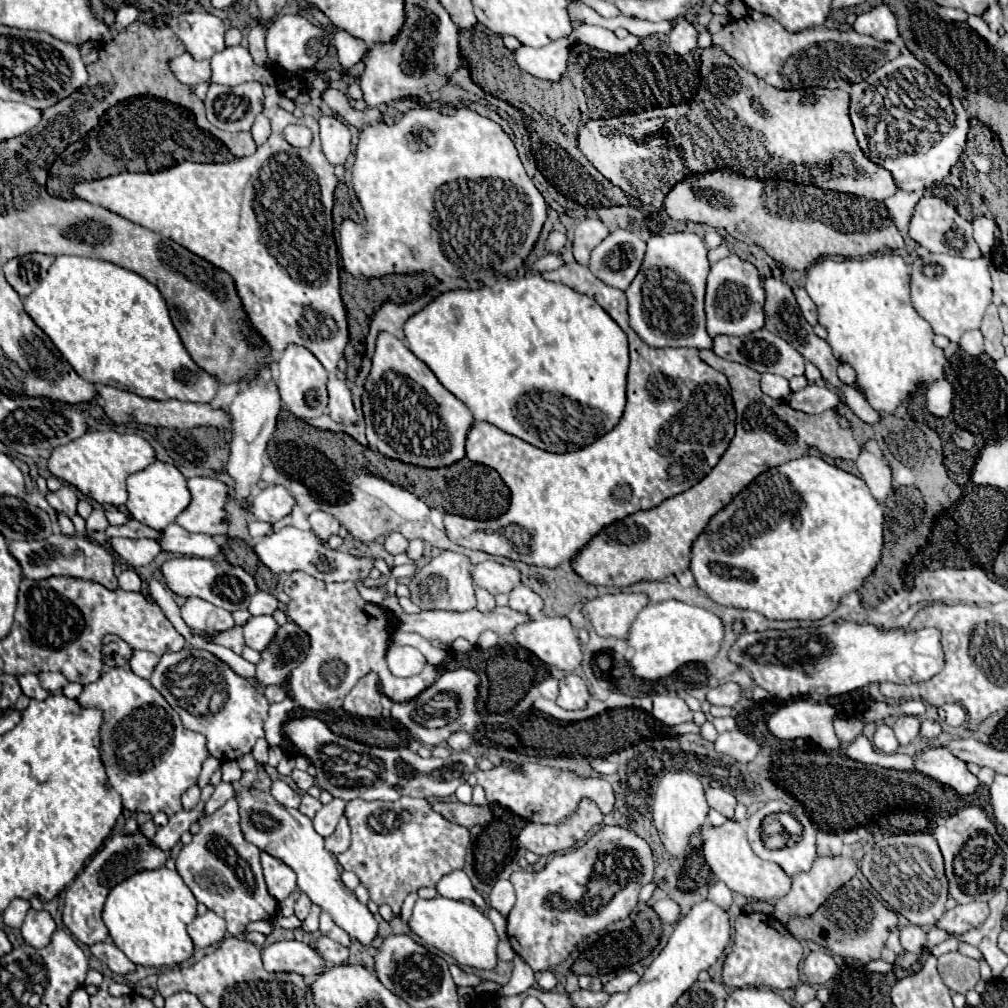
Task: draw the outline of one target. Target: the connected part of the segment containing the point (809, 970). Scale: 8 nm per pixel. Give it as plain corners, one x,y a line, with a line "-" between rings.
811,952
803,962
803,974
809,984
825,984
837,974
837,964
827,952

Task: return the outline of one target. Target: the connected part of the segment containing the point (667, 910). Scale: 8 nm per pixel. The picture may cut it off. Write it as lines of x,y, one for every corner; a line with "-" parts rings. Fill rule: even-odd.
663,898
663,900
657,900
653,904
653,910
659,914
661,922
663,924
675,924
679,918
681,918
681,908
675,900
671,898

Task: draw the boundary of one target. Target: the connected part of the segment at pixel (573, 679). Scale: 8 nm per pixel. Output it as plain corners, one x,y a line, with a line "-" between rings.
569,674
563,676
559,680
559,696
557,696
557,704
565,710
577,710
583,708
589,700
589,692
587,692
587,684
583,682
581,676
577,674

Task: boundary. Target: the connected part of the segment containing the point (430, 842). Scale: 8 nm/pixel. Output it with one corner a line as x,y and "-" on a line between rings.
403,796
397,802
351,800
345,816
351,828
351,846
337,856
339,864
359,878
375,904
389,904
395,914
399,914
409,892
417,892
421,886
435,888
441,876
461,870
471,844
467,828
447,822
423,798

